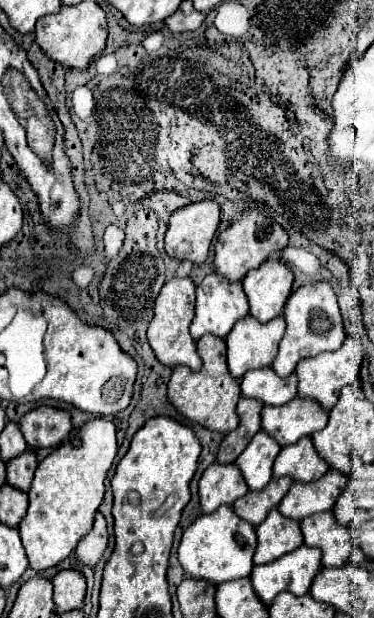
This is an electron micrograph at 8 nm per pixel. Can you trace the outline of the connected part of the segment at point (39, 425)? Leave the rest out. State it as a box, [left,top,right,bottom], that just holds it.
[21,407,71,449]

